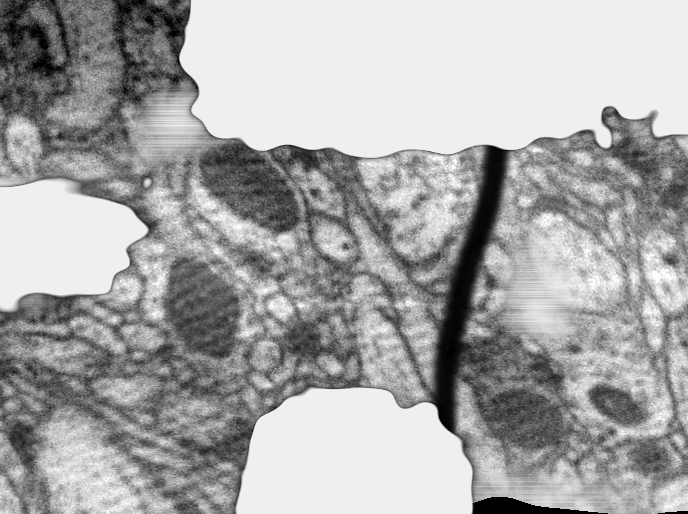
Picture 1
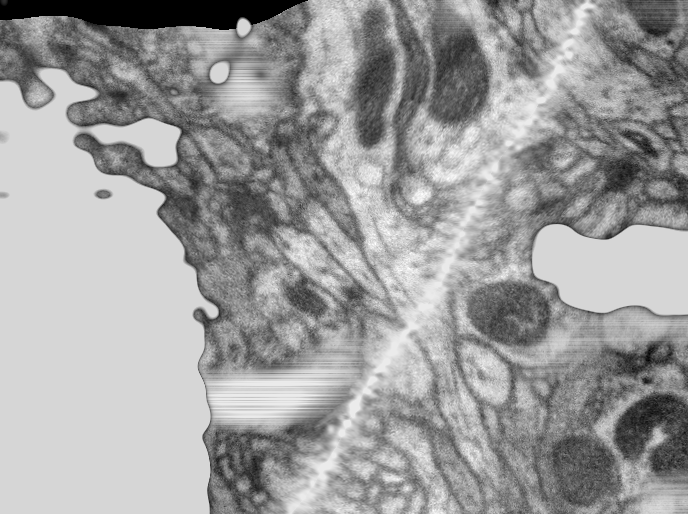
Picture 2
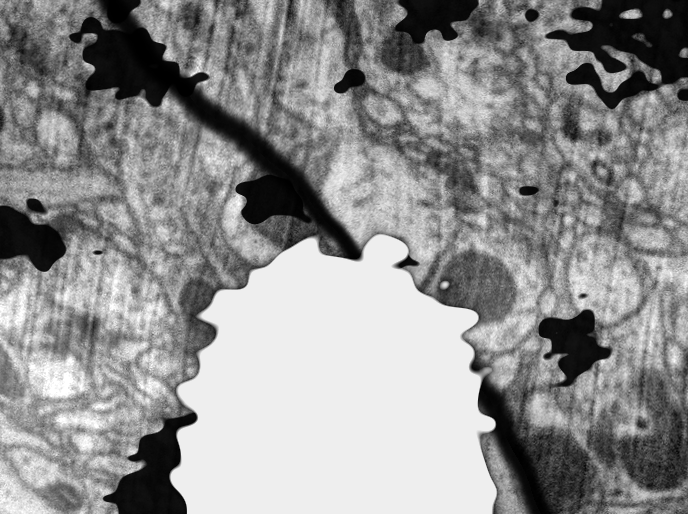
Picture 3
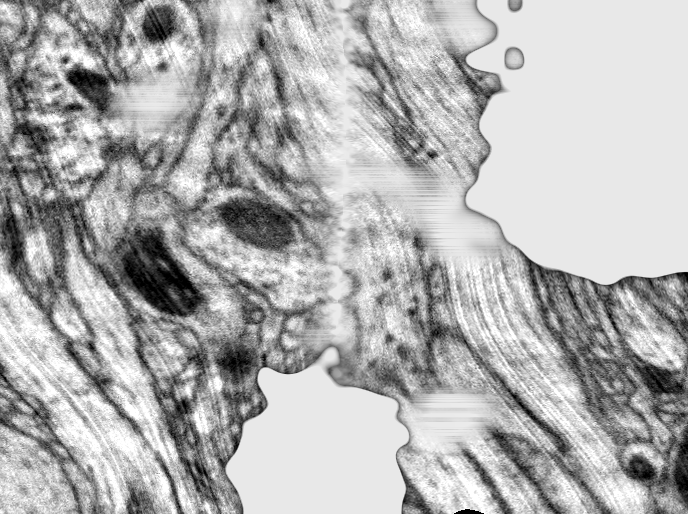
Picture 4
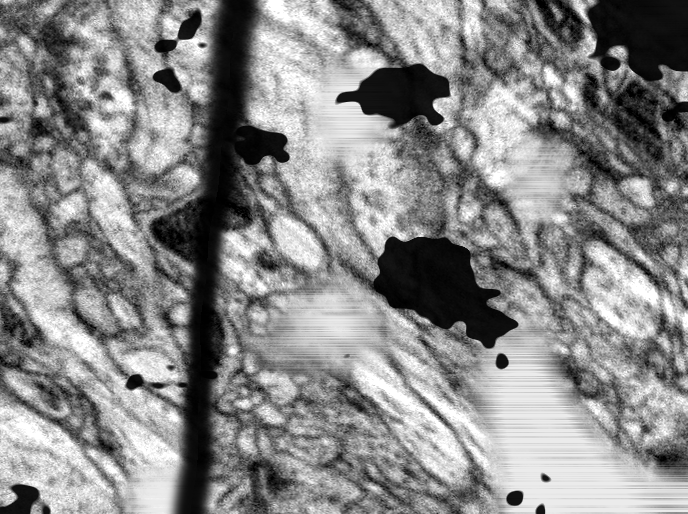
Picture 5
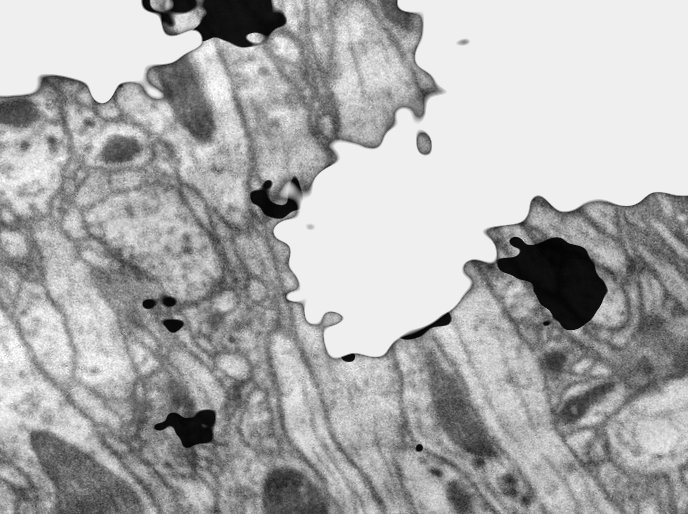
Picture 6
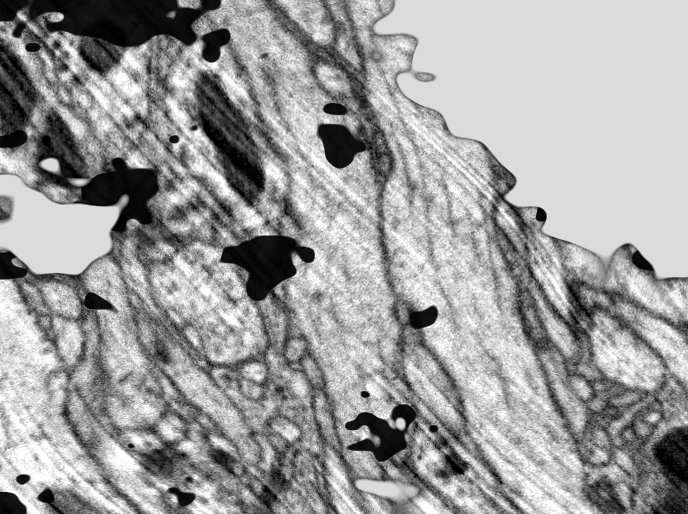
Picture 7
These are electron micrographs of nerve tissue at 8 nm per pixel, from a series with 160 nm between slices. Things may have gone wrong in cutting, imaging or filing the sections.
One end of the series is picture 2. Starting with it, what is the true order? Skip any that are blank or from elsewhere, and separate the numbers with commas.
2, 3, 1, 5, 4, 7, 6

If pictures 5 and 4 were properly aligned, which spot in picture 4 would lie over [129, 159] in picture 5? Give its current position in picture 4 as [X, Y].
[84, 174]

